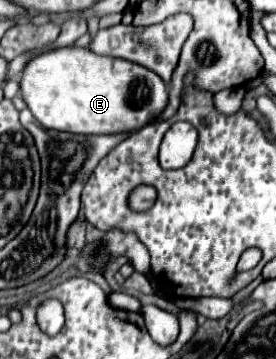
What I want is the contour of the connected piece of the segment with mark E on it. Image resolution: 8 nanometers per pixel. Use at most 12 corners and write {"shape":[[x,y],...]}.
{"shape":[[66,46],[22,70],[44,128],[116,134],[168,102],[130,60]]}

